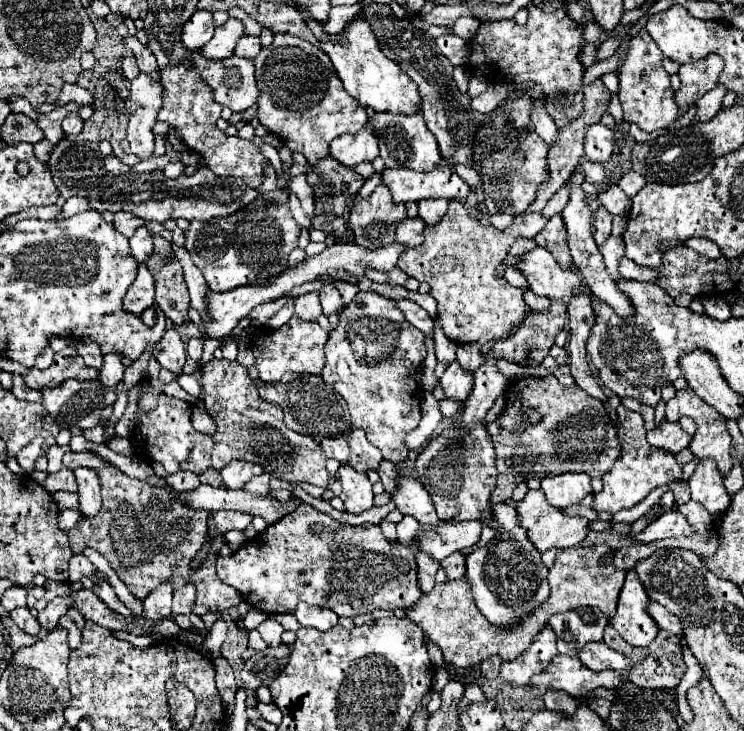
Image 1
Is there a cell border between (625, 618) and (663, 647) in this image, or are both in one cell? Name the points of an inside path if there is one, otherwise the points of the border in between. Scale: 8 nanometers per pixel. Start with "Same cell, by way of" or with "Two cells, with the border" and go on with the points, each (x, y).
Two cells, with the border (609, 623), (628, 644), (637, 647), (645, 647), (645, 645), (650, 645), (655, 641), (659, 629)

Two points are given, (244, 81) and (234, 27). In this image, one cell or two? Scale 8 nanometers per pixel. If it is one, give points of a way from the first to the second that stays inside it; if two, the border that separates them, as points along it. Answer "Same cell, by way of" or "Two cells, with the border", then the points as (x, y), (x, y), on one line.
Two cells, with the border (200, 49), (201, 55), (208, 60), (225, 60), (230, 58), (230, 56), (234, 55)

